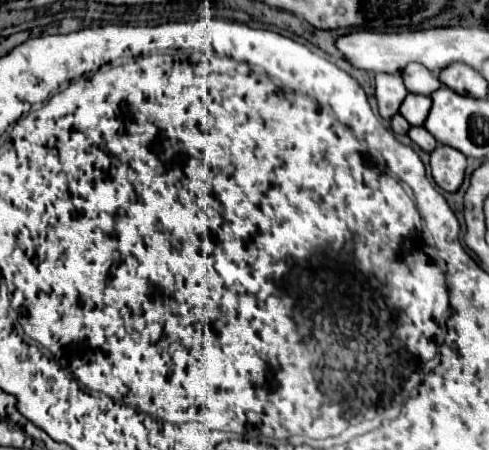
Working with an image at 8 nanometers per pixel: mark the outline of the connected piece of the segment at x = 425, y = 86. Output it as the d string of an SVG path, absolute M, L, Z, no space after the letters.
M409 63L409 67L401 71L401 77L409 93L431 95L433 91L437 91L437 87L441 87L439 79L427 67L421 67L419 63Z

